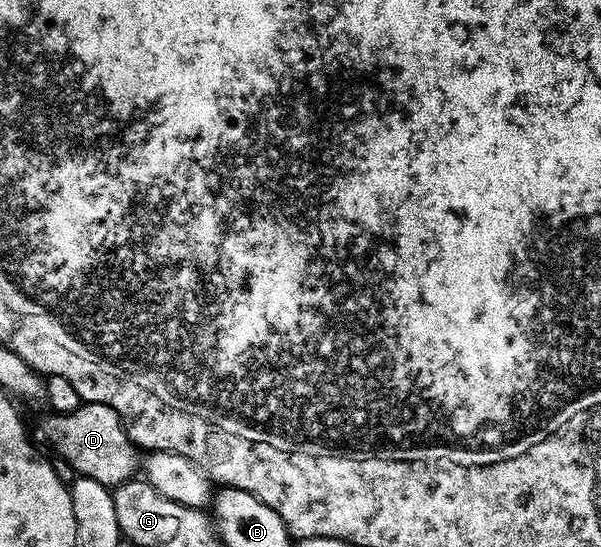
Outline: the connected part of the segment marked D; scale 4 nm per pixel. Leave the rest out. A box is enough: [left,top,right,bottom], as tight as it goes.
[51,402,137,488]

